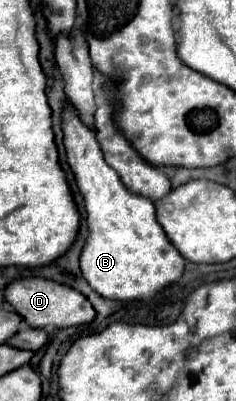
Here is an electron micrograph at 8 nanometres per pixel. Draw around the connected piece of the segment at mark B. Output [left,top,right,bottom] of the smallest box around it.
[62,105,186,299]

